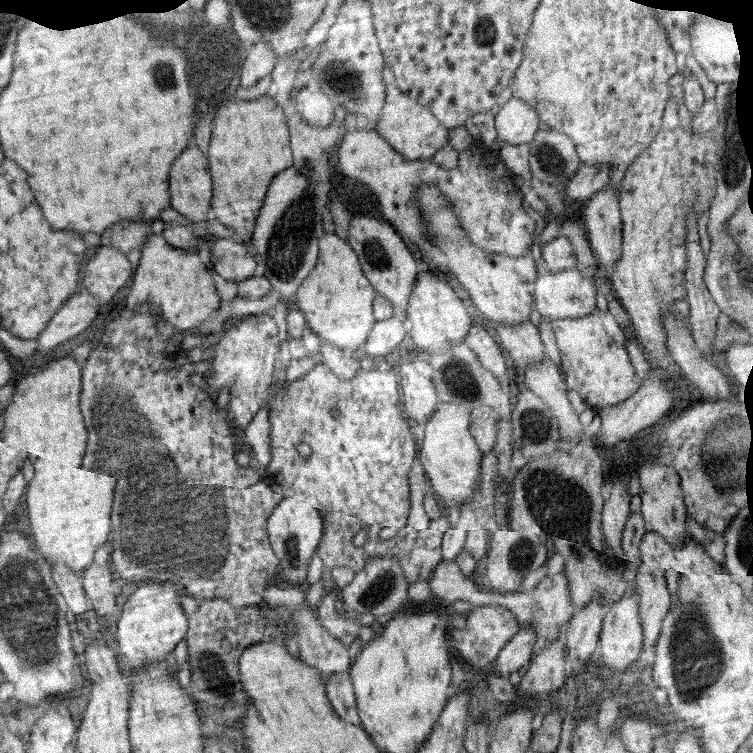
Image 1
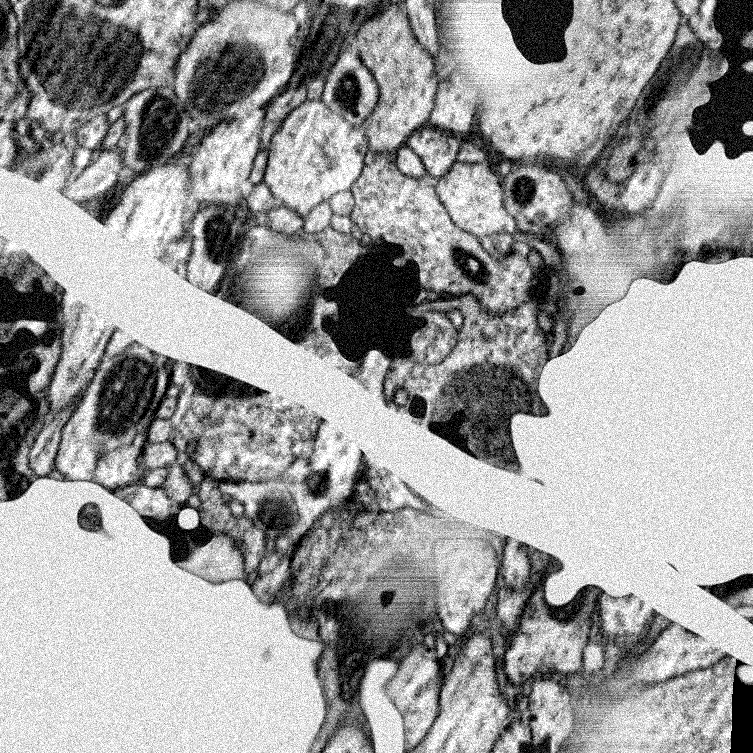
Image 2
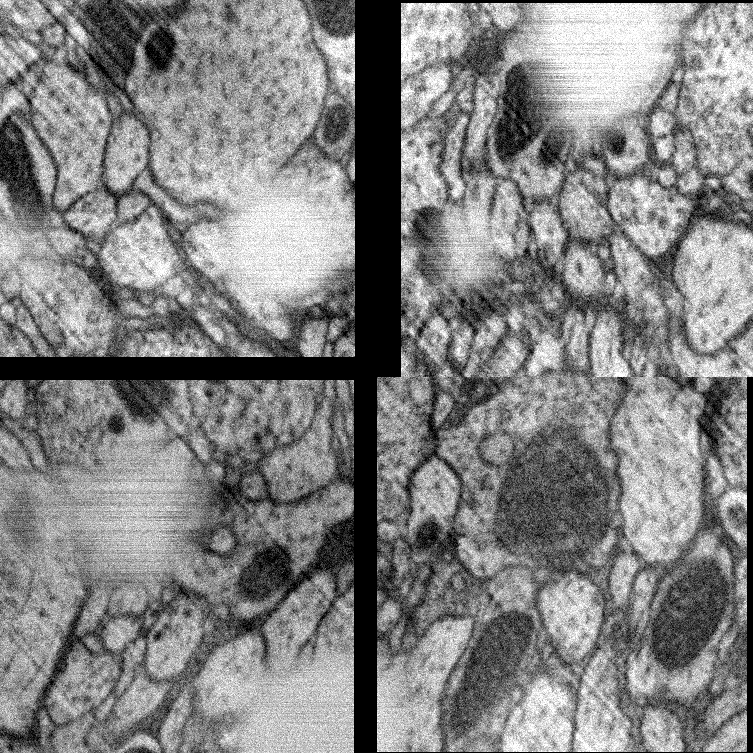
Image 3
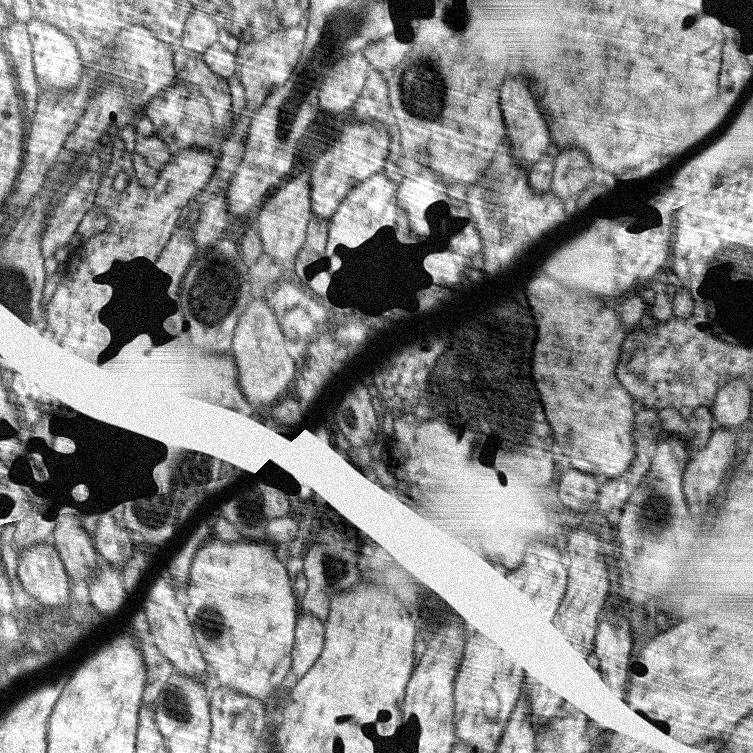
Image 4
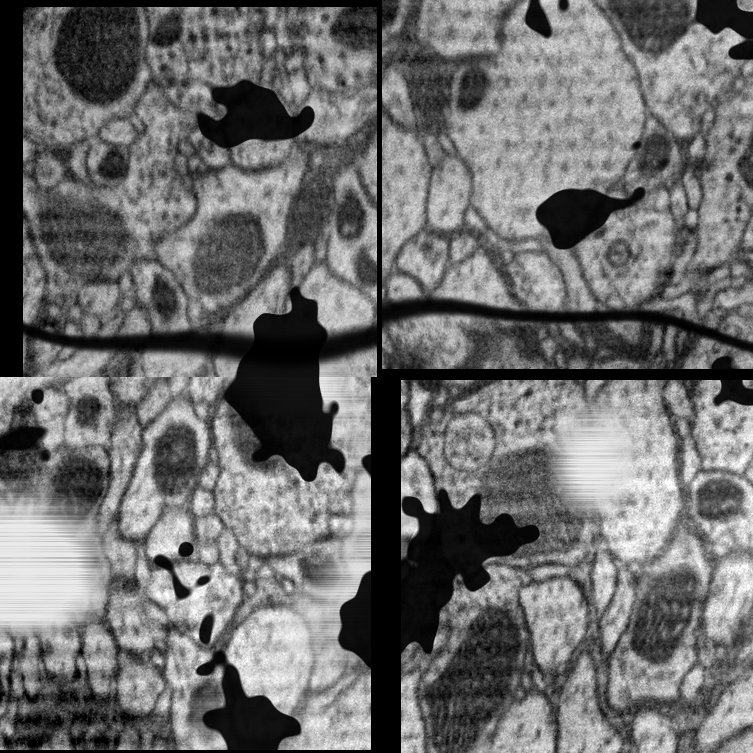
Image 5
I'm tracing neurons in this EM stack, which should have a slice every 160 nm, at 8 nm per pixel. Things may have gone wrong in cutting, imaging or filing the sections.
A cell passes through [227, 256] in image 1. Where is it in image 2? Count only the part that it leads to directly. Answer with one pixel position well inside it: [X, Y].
[436, 151]

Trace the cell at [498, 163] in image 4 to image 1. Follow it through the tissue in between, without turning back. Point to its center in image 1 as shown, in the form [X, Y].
[175, 281]

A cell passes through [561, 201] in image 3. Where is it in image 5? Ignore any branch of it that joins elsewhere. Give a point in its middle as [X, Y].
[136, 623]

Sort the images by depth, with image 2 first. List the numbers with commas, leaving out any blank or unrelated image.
2, 5, 3, 1, 4

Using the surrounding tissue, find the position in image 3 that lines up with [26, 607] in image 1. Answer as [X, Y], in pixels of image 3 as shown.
[689, 589]

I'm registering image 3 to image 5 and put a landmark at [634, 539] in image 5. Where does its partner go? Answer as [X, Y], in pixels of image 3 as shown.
[663, 553]

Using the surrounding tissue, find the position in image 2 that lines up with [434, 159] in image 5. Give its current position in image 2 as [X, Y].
[440, 60]

